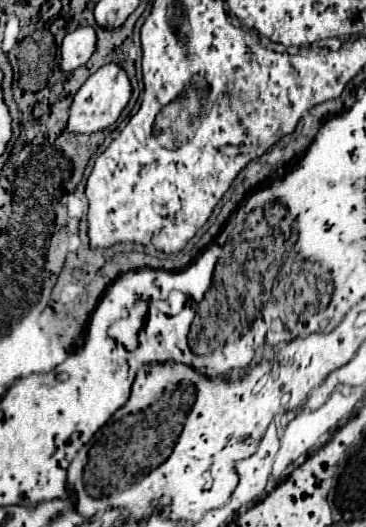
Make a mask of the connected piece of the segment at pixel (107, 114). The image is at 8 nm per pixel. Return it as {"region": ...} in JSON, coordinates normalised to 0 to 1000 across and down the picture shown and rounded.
{"region":[[[317,121],[279,125],[208,175],[197,201],[191,201],[180,247],[191,254],[257,254],[257,250],[273,250],[273,247],[306,239],[322,228],[322,220],[333,216],[333,209],[344,205],[355,182],[361,182],[361,167],[355,167],[355,152],[350,152],[344,137]]]}

